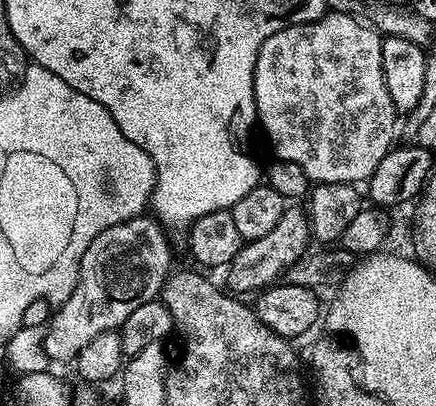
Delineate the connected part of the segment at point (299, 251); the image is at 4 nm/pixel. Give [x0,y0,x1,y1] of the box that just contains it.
[226,203,312,295]

